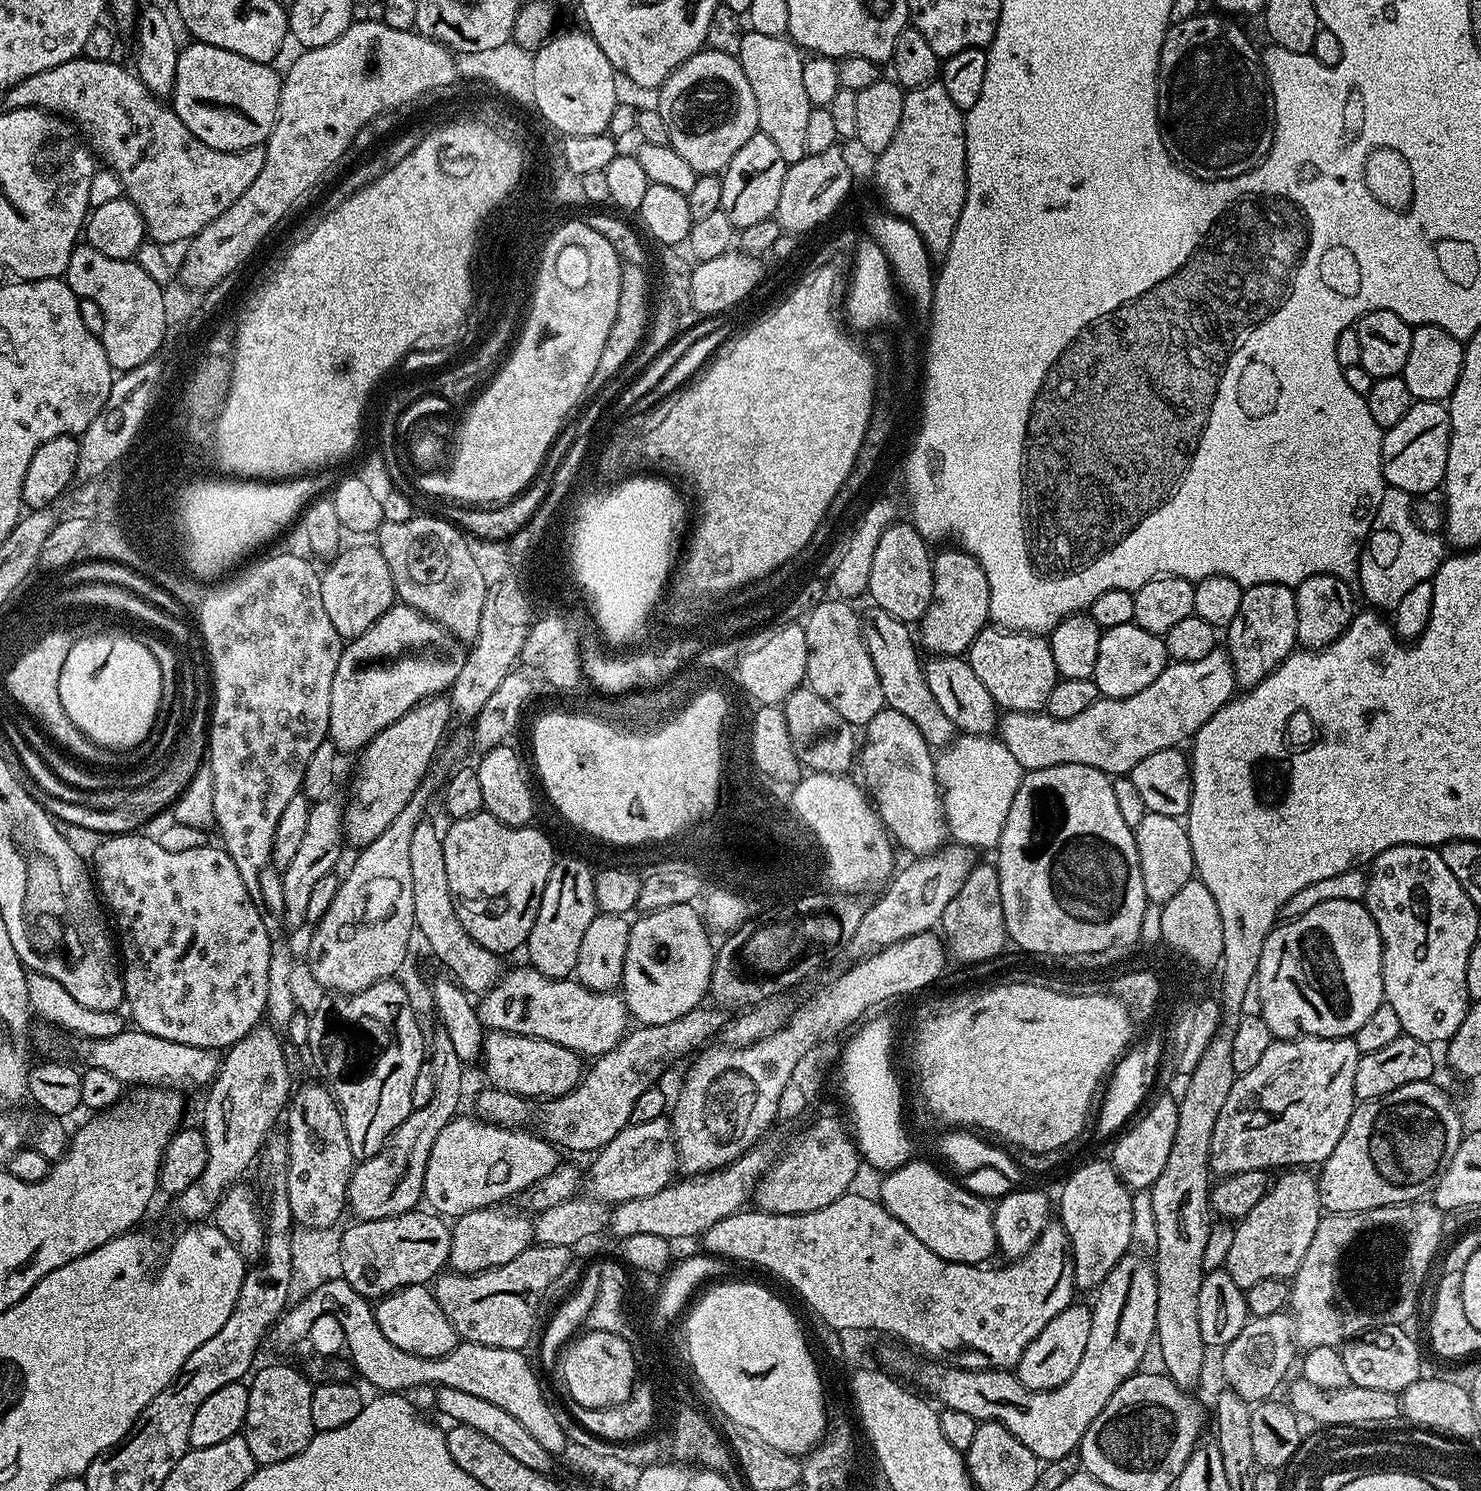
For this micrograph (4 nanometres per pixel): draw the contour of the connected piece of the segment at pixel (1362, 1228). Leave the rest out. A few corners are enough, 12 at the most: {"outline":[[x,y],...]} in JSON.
{"outline":[[1432,1202],[1321,1215],[1290,1280],[1301,1349],[1416,1312]]}

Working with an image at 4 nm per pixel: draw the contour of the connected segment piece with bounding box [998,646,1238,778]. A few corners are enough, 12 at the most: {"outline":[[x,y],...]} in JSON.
{"outline":[[1218,646],[1074,718],[1004,712],[1033,772],[1115,778],[1191,741],[1237,689]]}

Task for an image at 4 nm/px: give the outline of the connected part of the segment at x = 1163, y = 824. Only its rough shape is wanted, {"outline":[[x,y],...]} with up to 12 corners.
{"outline":[[1145,811],[1134,829],[1149,902],[1194,879],[1187,823]]}

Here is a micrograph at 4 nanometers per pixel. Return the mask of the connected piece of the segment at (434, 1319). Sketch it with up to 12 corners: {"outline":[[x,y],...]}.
{"outline":[[425,1285],[377,1299],[382,1334],[398,1350],[441,1356],[457,1346]]}

